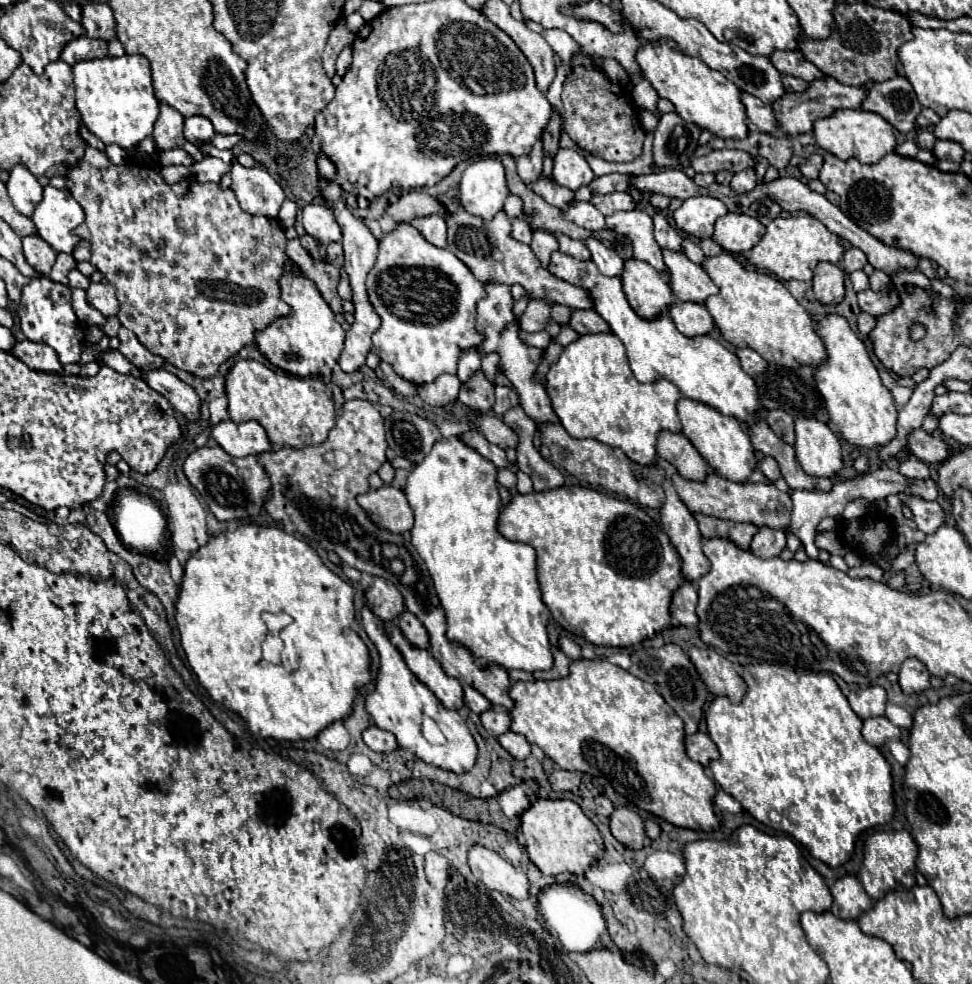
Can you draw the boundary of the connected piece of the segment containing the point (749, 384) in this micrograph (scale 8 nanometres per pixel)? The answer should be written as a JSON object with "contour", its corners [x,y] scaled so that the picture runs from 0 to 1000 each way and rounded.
{"contour":[[[571,256],[567,260],[565,276],[583,287],[592,287],[592,291],[608,291],[608,299],[612,299],[612,317],[622,323],[631,339],[643,350],[649,376],[657,388],[676,388],[680,384],[686,384],[703,392],[703,396],[699,398],[705,404],[727,411],[746,423],[758,425],[760,429],[775,433],[779,425],[783,425],[785,413],[777,386],[769,378],[764,378],[760,364],[744,350],[740,350],[731,341],[703,341],[694,333],[688,319],[682,319],[674,325],[657,323],[639,295],[639,285],[616,278],[610,266],[596,266],[579,256]]]}

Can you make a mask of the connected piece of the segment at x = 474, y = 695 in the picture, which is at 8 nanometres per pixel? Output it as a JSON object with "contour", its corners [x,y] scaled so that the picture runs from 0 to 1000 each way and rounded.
{"contour":[[[478,697],[478,715],[489,726],[495,726],[497,722],[505,720],[505,713],[497,705],[493,705],[489,699],[485,699],[485,697]]]}

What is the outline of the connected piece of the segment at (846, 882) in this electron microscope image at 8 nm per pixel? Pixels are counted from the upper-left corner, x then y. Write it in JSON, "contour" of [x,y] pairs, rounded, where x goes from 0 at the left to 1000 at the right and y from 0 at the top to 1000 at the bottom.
{"contour":[[[867,890],[855,900],[857,921],[855,929],[867,935],[882,935],[888,927],[898,923],[898,915],[888,904],[888,898],[882,890]]]}

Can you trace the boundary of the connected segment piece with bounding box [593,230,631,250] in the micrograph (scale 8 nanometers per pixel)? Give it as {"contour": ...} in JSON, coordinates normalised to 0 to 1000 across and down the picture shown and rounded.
{"contour":[[[618,234],[618,236],[612,236],[610,238],[614,244],[618,244],[624,252],[633,254],[633,252],[649,252],[649,246],[645,242],[641,242],[639,238],[635,236],[624,236],[624,234]]]}

